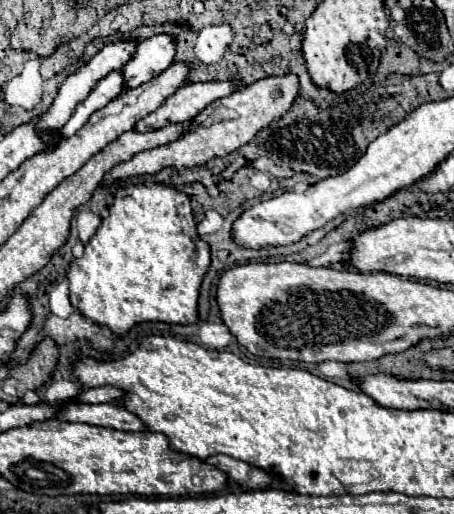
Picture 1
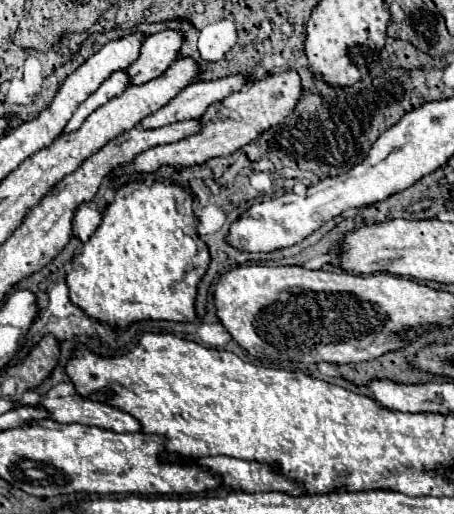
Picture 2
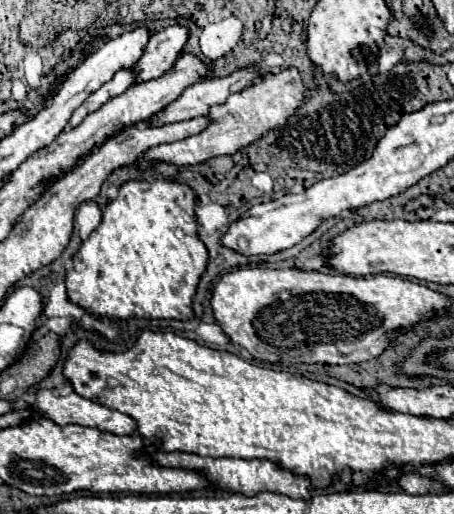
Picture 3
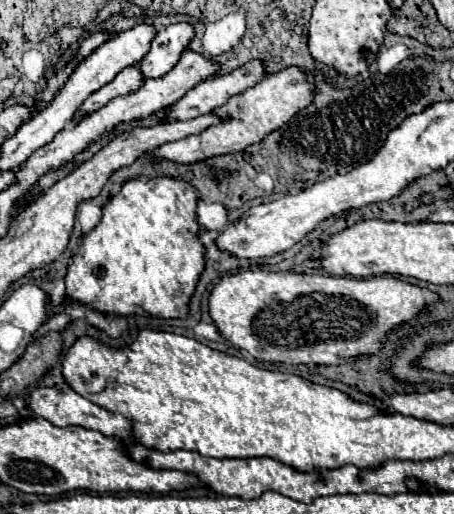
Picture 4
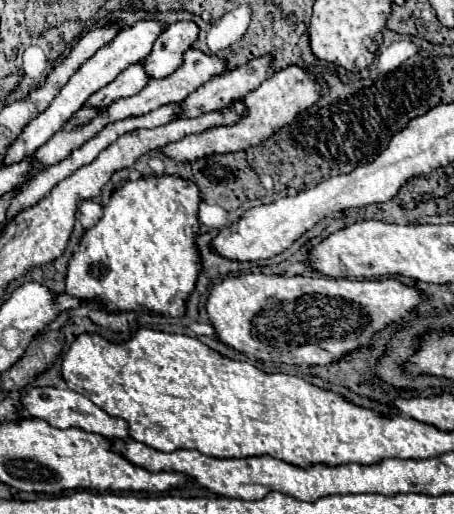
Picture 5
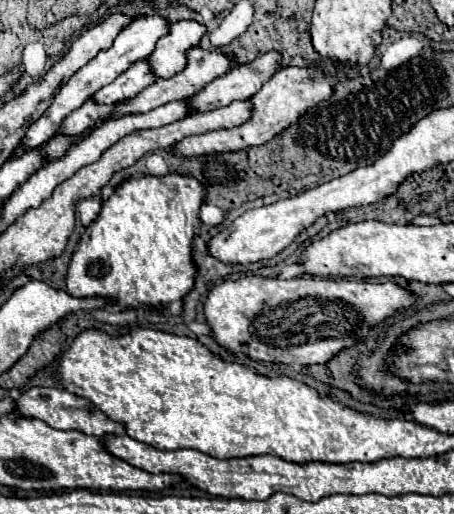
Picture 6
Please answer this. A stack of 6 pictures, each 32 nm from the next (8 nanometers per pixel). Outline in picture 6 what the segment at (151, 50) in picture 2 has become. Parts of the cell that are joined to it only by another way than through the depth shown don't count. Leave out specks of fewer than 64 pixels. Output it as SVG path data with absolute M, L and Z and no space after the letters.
M182 20L170 26L168 36L160 38L148 62L158 78L170 78L186 68L186 52L200 44L206 26L196 20Z

